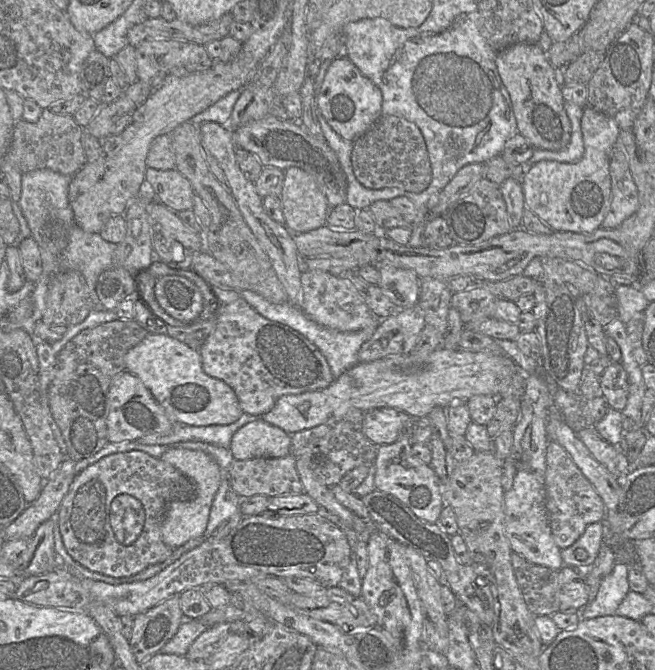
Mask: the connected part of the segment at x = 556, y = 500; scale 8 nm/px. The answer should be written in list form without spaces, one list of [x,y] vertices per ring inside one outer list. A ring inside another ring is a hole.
[[[549,441],[546,450],[545,504],[552,536],[561,549],[572,546],[588,525],[601,522],[606,514],[603,500],[593,485],[556,441]]]

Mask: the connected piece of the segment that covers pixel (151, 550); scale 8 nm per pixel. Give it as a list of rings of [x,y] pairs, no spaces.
[[[128,451],[111,454],[104,457],[100,461],[88,466],[81,471],[74,479],[71,488],[69,489],[66,496],[63,498],[58,510],[58,527],[62,537],[62,541],[67,553],[79,564],[85,568],[104,574],[107,576],[121,578],[133,576],[147,567],[164,562],[170,557],[173,552],[173,548],[166,545],[162,540],[162,522],[170,502],[174,500],[190,500],[195,495],[195,486],[193,482],[179,471],[174,466],[162,461],[160,458],[150,456],[141,451]]]

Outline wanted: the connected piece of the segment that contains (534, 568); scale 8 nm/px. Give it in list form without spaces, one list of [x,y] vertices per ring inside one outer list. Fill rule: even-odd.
[[[514,552],[511,563],[528,609],[535,616],[559,612],[559,571],[534,564]]]

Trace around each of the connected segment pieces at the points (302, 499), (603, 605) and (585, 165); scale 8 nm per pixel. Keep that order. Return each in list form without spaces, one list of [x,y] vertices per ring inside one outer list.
[[[287,494],[269,499],[262,515],[267,517],[293,516],[319,513],[320,506],[308,494]]]
[[[616,563],[612,572],[601,580],[595,599],[575,612],[583,619],[614,615],[630,591],[628,583],[630,568],[631,566],[624,563]]]
[[[586,106],[581,118],[584,155],[575,163],[542,160],[521,179],[525,206],[554,232],[592,233],[601,227],[611,200],[610,153],[620,128],[612,116]]]

